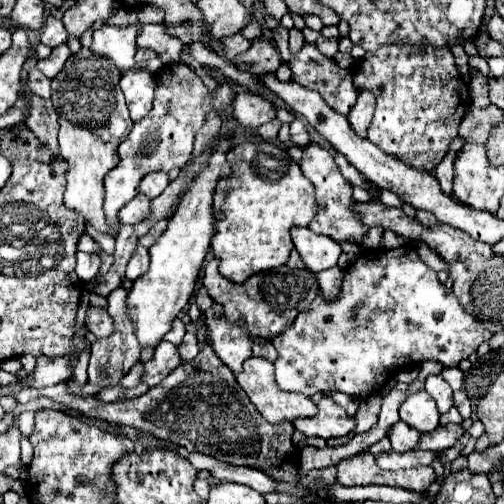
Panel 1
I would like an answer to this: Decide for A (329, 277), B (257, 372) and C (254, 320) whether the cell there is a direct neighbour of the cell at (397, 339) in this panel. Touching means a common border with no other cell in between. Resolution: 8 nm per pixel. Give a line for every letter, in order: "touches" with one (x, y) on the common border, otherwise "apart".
A: touches (337, 293)
B: touches (284, 388)
C: touches (298, 314)

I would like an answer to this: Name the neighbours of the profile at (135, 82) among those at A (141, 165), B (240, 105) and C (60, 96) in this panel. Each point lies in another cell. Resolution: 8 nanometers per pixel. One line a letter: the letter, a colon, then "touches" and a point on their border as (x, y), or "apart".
A: touches (152, 102)
B: apart
C: touches (124, 98)

